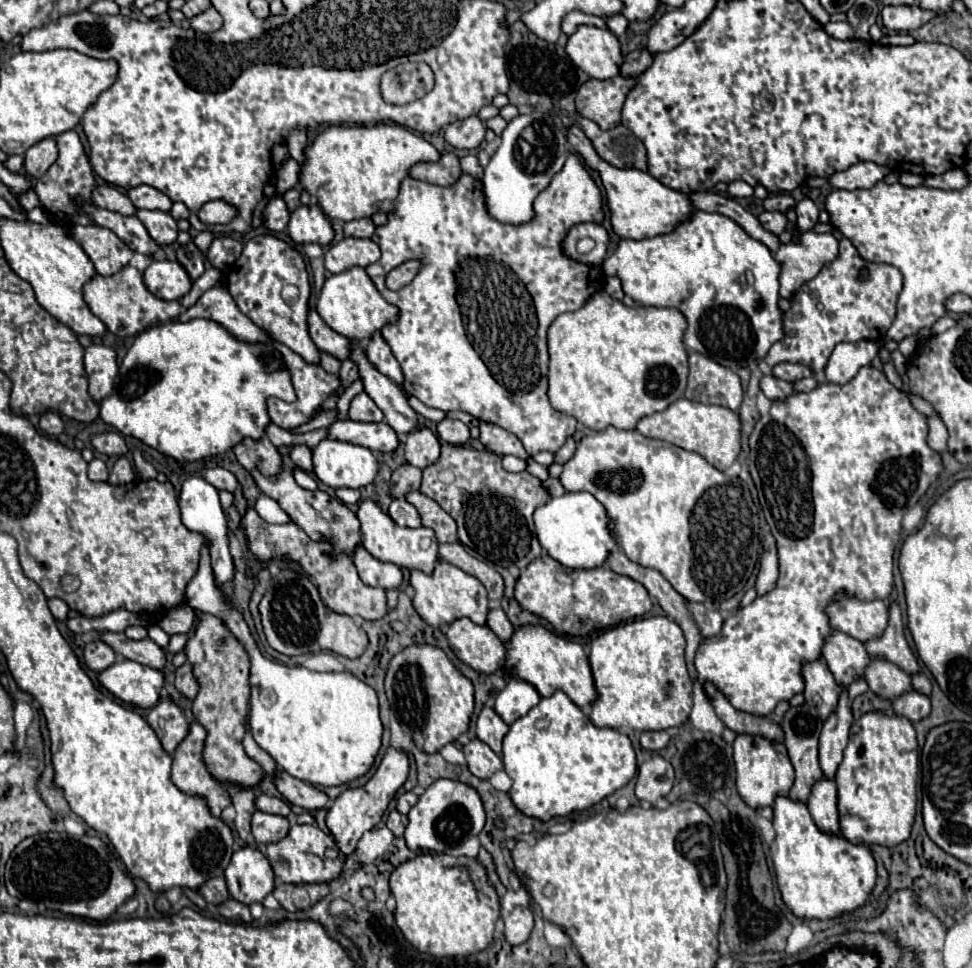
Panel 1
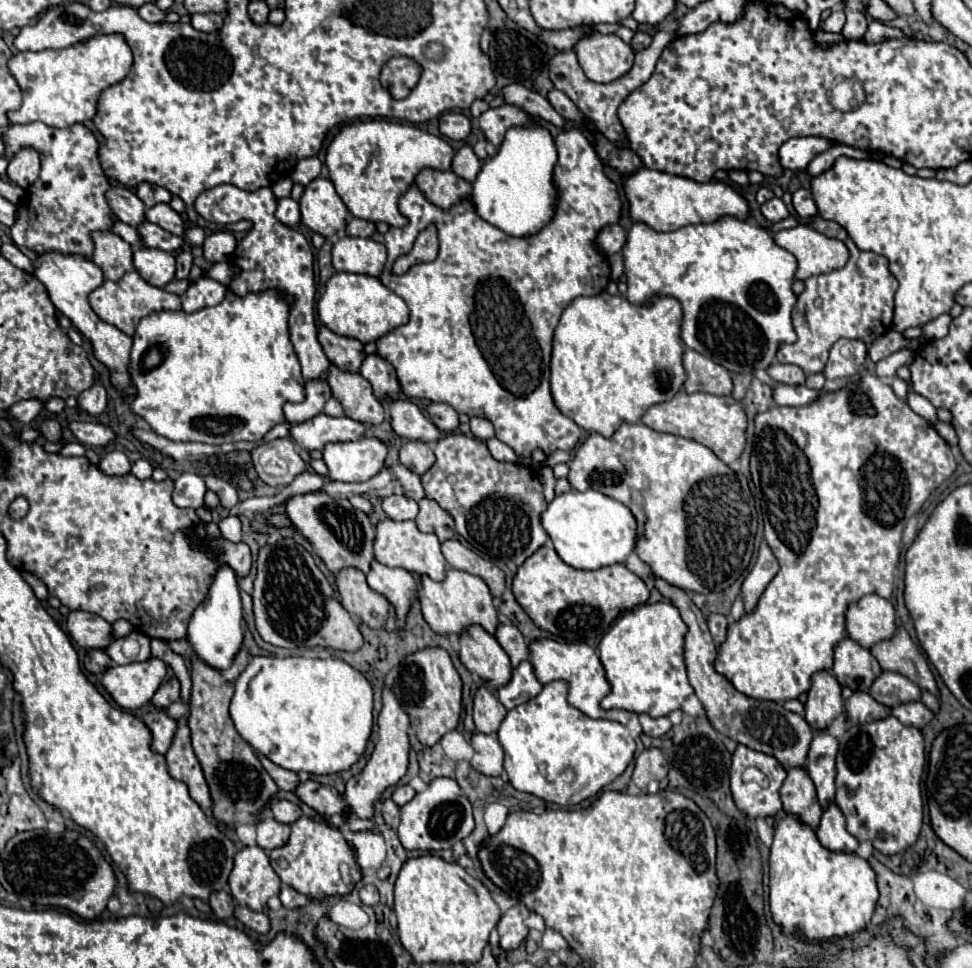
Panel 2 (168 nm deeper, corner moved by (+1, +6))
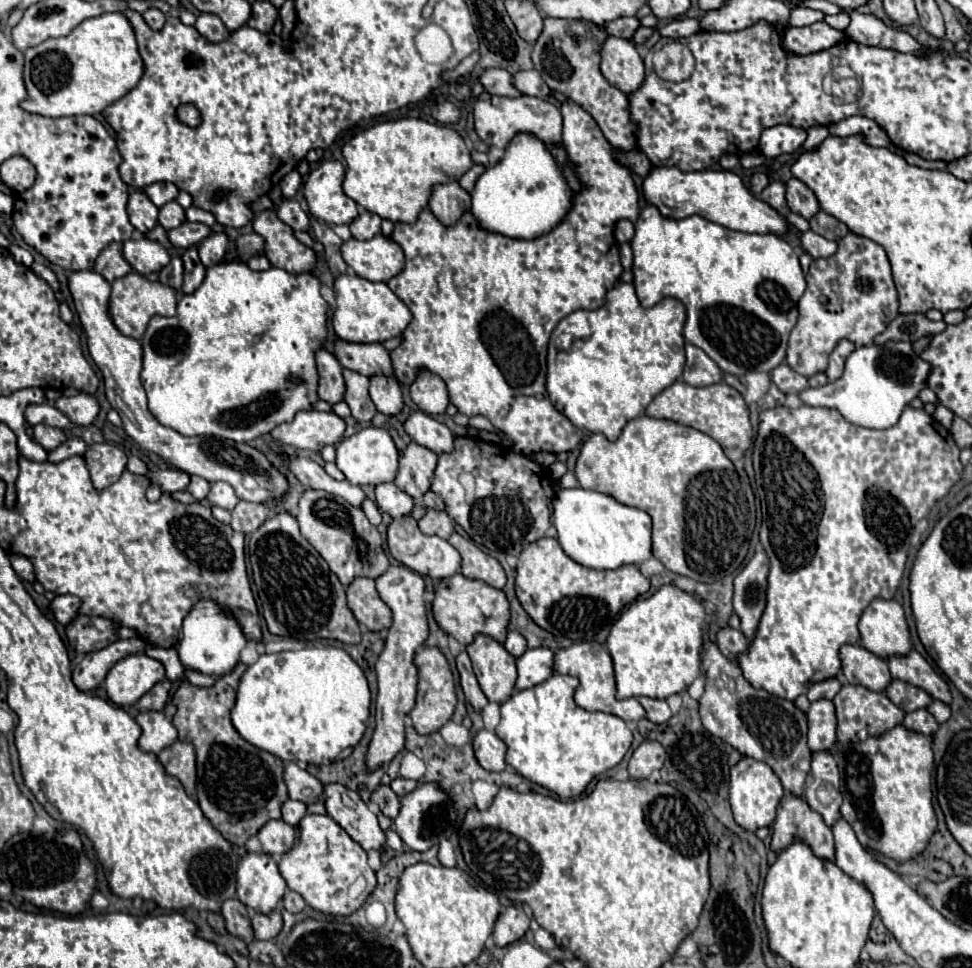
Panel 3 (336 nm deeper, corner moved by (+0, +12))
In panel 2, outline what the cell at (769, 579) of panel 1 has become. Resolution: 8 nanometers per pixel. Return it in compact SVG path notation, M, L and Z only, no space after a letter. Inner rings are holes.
M763 542L761 548L759 548L759 556L757 556L753 570L747 574L747 578L741 584L741 596L743 596L743 604L745 604L747 614L755 610L763 590L767 588L767 584L773 580L773 576L777 572L779 572L777 558L773 556L767 542Z

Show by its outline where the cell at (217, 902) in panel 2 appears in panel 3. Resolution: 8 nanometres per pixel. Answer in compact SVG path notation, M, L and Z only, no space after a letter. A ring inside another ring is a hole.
M230 898L222 904L222 916L226 920L226 930L230 934L234 934L246 942L254 940L252 928L250 928L250 912L238 898Z

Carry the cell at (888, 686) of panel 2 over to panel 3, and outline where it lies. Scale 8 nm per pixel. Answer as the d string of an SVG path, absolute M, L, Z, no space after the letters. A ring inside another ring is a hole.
M894 678L894 680L888 684L888 688L886 688L884 694L886 694L898 708L902 708L904 712L910 712L910 708L926 708L926 706L932 702L932 698L930 698L922 688L916 688L916 686L908 684L908 682L904 682L904 680L898 680L898 678Z

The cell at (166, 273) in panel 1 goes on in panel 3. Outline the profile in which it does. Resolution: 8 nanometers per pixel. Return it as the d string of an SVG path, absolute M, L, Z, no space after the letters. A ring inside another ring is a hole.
M150 238L124 242L122 254L130 262L130 266L144 276L152 272L160 272L170 262L170 254L166 252L166 248Z

